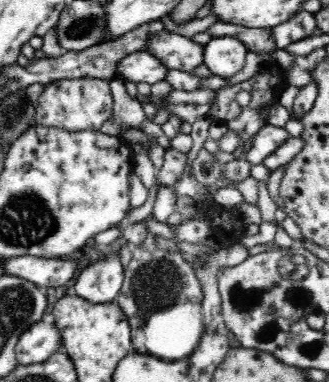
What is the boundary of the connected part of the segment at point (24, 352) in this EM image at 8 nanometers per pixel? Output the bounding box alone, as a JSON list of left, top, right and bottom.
[16,323,63,365]

